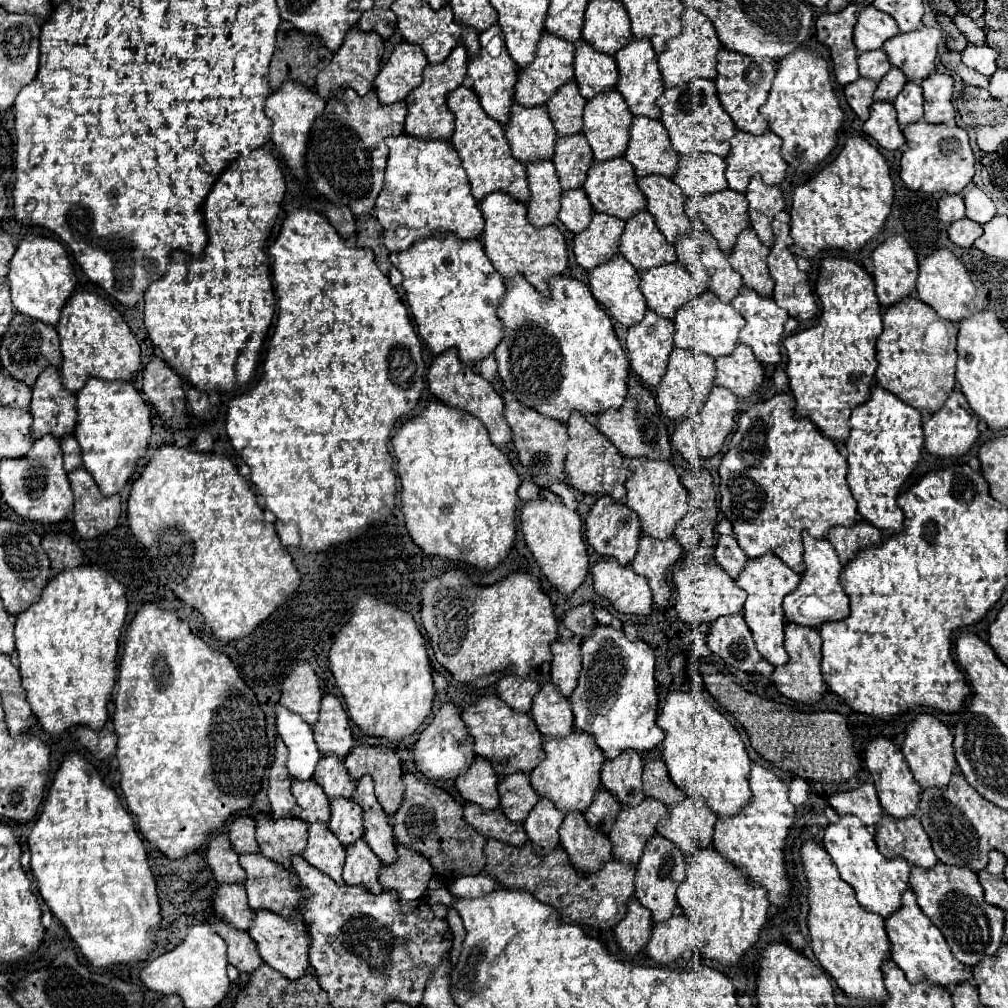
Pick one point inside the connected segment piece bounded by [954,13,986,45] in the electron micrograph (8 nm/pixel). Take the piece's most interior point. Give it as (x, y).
(970, 30)

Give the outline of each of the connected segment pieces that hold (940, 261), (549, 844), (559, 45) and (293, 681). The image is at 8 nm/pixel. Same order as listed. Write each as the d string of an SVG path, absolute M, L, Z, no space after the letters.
M946 247L934 249L934 253L926 255L918 261L918 281L916 281L916 295L936 309L936 313L948 321L960 321L976 311L974 305L975 286L964 267L964 263Z
M540 797L536 807L530 811L528 819L524 821L524 829L534 849L540 855L550 853L556 847L562 819L564 819L564 811L556 809L556 805L546 797Z
M544 31L536 45L534 61L530 65L526 65L524 69L518 69L518 83L516 83L514 99L526 107L544 105L548 101L548 97L552 97L552 93L560 85L564 85L564 81L570 81L574 77L572 61L574 61L574 45L562 37L554 37L554 33L550 33L550 31Z
M298 661L294 665L294 669L282 679L280 693L280 703L286 709L302 715L302 719L310 725L316 723L322 691L318 687L318 677L308 661Z

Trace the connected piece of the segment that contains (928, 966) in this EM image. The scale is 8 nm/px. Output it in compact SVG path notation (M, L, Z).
M910 887L902 893L902 907L896 909L890 917L886 917L884 923L886 923L886 933L890 939L890 955L894 963L906 973L908 981L916 983L928 977L930 981L936 981L948 987L948 985L956 985L962 979L972 979L970 969L964 971L966 967L960 961L956 961L956 957L952 955L940 929L918 907L916 893Z

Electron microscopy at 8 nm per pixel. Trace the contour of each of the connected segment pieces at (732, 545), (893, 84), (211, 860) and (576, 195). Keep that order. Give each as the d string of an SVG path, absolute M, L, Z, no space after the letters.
M732 533L732 535L720 535L720 537L718 537L716 549L714 549L714 559L716 559L718 565L722 565L722 567L728 571L728 575L730 575L732 579L738 577L740 569L742 569L744 563L746 563L746 555L744 555L744 551L740 549L734 533Z
M890 69L878 83L878 89L874 93L874 99L880 101L894 101L896 95L902 91L902 87L908 83L908 77L900 69Z
M216 833L208 841L206 861L218 883L244 881L244 869L238 863L238 853L232 849L232 845L224 833Z
M568 189L562 191L562 207L558 213L558 219L570 229L572 233L580 233L588 223L592 215L592 205L582 189Z

